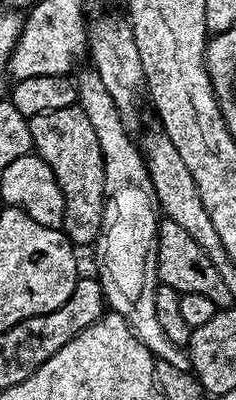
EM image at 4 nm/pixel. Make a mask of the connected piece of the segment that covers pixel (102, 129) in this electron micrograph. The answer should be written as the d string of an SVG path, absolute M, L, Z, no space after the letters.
M85 67L80 77L75 78L76 96L86 119L98 135L98 147L102 149L104 164L104 218L100 224L100 234L96 236L95 276L100 282L107 308L122 315L134 331L134 335L156 361L165 361L179 369L191 370L192 361L181 346L170 343L166 330L158 323L156 287L161 284L158 275L159 227L162 220L158 195L148 174L141 148L128 135L129 126L118 111L110 91L98 75L98 71Z

